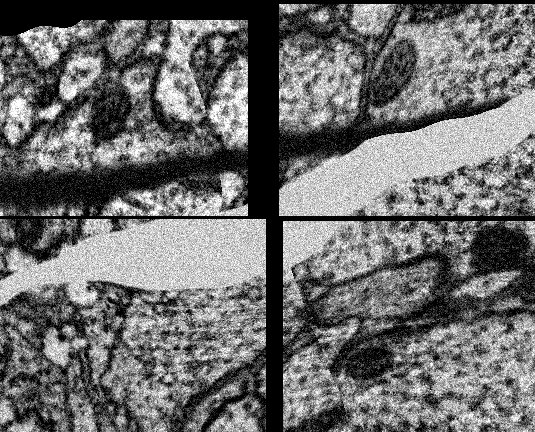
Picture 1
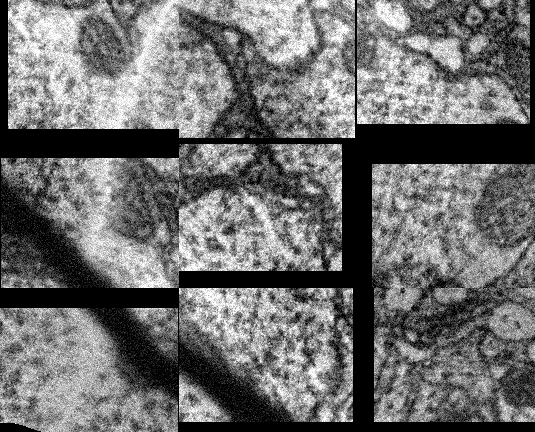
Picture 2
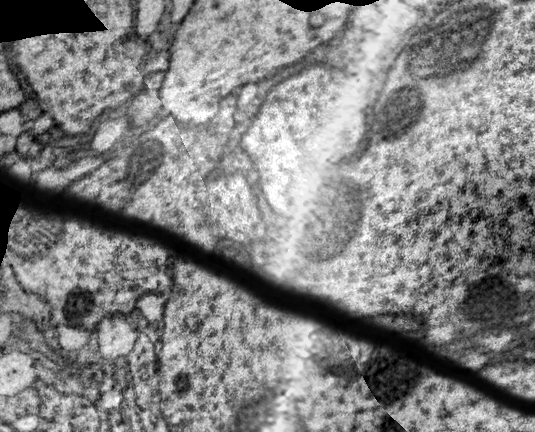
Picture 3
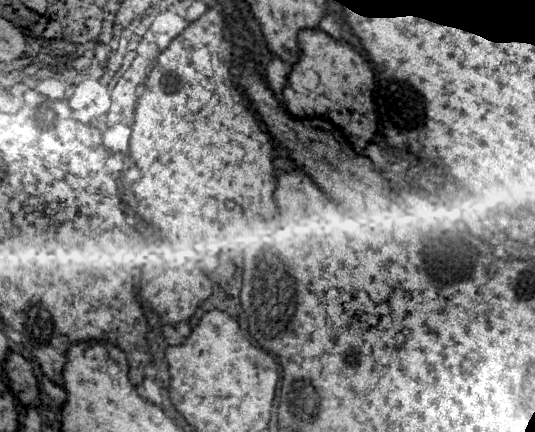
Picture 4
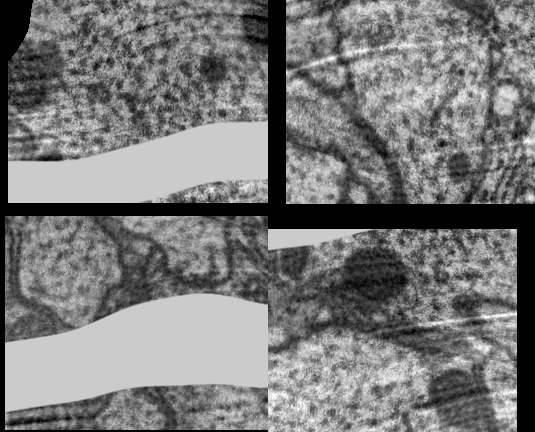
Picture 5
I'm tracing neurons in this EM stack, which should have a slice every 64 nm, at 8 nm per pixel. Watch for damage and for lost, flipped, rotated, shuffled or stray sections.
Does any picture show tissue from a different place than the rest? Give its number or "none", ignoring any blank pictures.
none

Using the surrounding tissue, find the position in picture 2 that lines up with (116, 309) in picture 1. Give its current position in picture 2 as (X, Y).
(345, 304)

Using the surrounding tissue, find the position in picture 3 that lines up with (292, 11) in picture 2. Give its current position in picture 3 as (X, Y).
(190, 69)

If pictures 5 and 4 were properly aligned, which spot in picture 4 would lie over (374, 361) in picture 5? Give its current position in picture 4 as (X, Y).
(480, 163)

